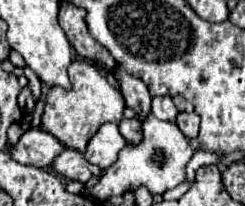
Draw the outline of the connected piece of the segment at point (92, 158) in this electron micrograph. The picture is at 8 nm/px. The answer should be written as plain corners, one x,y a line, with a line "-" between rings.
103,124
97,134
89,140
87,150
83,152
85,160
99,166
99,168
109,168
113,160
117,160
117,154
125,146
125,138
119,134
117,124

